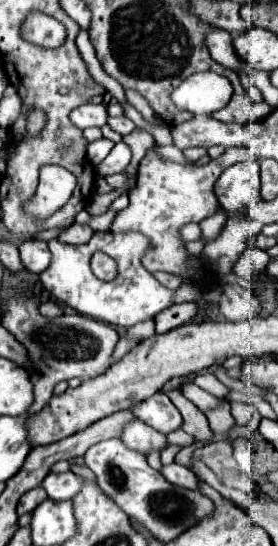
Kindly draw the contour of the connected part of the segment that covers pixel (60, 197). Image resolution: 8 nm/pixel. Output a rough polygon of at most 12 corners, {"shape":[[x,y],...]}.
{"shape":[[58,166],[40,170],[24,206],[48,218],[72,196],[76,178]]}

